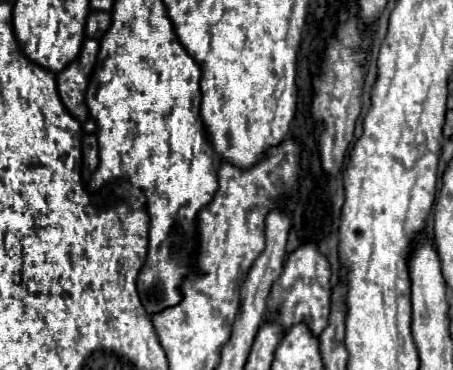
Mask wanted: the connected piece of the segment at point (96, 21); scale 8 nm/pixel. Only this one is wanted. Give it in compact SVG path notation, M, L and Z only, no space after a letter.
M91 11L89 19L87 19L87 27L85 27L87 37L99 41L105 35L105 31L109 29L109 23L111 23L109 11Z

